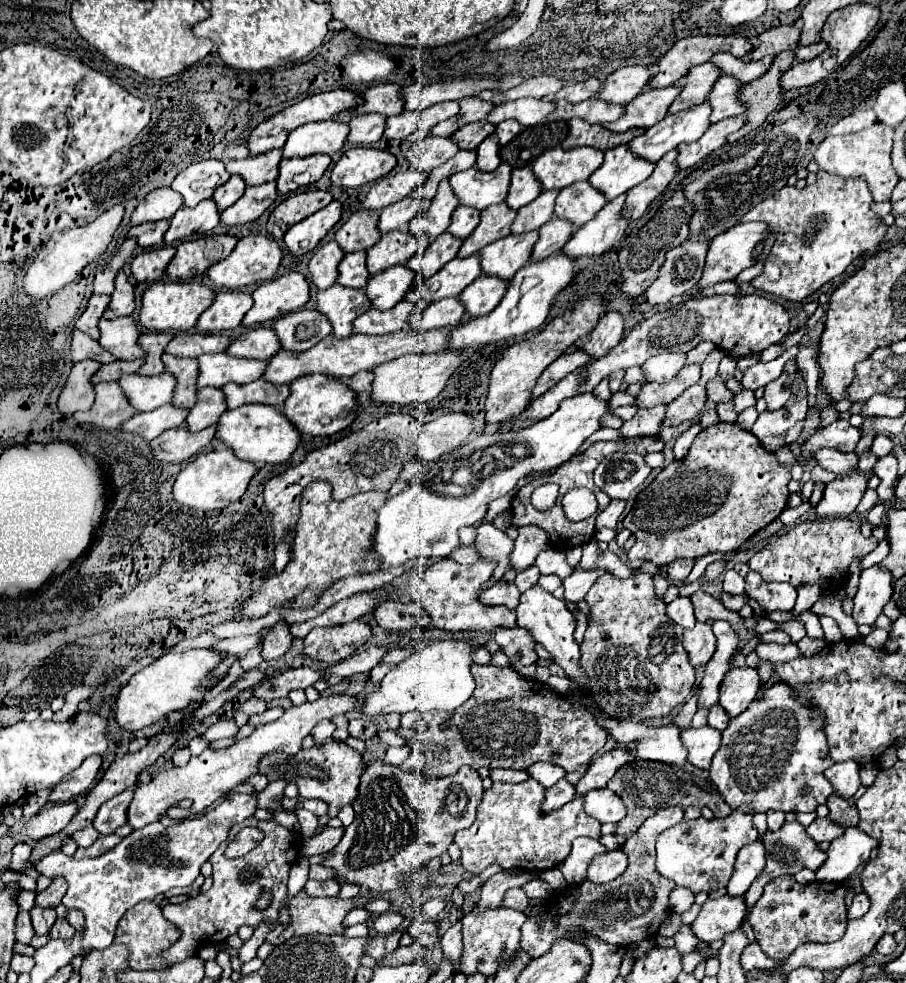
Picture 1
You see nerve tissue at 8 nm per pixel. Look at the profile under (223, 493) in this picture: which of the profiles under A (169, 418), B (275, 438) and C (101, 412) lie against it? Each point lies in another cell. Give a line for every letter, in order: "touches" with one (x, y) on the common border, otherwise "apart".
A: apart
B: touches (240, 458)
C: apart

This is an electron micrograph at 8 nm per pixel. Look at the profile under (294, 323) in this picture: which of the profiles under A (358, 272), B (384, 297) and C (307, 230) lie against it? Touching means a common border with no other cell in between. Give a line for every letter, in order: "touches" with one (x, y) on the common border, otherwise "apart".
A: apart
B: apart
C: apart

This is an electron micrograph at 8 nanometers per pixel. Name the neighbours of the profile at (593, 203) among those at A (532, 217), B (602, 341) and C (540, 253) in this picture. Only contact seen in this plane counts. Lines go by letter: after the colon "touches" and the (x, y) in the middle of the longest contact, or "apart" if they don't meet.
A: touches (555, 202)
B: apart
C: touches (566, 220)

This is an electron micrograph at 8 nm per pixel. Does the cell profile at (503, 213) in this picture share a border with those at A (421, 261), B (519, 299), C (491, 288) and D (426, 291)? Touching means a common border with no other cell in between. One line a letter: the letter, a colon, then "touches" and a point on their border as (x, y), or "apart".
A: touches (459, 248)
B: apart
C: apart
D: touches (467, 256)

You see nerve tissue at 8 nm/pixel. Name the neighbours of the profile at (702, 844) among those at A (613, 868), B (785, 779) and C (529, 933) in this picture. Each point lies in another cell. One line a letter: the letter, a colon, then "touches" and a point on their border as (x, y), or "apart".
A: apart
B: touches (745, 805)
C: touches (655, 854)

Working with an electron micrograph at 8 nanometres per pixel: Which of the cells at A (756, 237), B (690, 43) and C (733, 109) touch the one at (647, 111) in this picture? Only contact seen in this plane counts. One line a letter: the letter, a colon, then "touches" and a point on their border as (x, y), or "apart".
A: apart
B: touches (663, 86)
C: apart

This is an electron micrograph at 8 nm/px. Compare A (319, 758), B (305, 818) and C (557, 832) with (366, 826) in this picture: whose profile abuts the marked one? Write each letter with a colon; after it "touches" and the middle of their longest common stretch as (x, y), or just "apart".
A: touches (359, 784)
B: apart
C: touches (473, 820)

